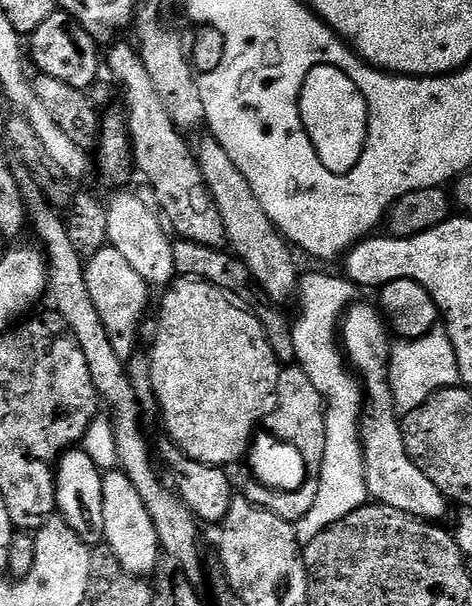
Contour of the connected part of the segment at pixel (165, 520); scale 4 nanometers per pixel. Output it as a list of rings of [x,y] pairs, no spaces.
[[[16,167],[16,180],[22,189],[22,197],[24,204],[28,207],[31,226],[36,227],[36,235],[39,246],[42,248],[46,262],[48,264],[48,291],[50,299],[52,295],[52,303],[55,314],[61,315],[66,321],[66,325],[74,333],[74,337],[78,341],[78,345],[82,345],[82,354],[86,357],[86,365],[90,365],[90,377],[96,386],[96,394],[100,396],[103,406],[108,407],[108,411],[112,414],[112,443],[116,446],[116,459],[119,470],[124,472],[126,477],[130,477],[130,481],[134,481],[134,489],[138,489],[138,494],[142,497],[142,501],[146,505],[146,509],[150,512],[150,521],[154,521],[154,529],[158,529],[158,541],[160,542],[160,550],[165,556],[168,555],[174,562],[180,566],[179,574],[187,579],[193,585],[200,585],[204,579],[204,559],[200,556],[200,529],[201,524],[192,514],[192,511],[180,499],[175,490],[167,482],[165,484],[160,480],[160,475],[156,472],[158,469],[157,460],[154,458],[153,448],[148,448],[148,439],[144,436],[145,424],[142,422],[140,414],[140,402],[134,393],[134,385],[130,385],[130,377],[125,360],[118,357],[118,353],[114,353],[113,346],[110,345],[110,336],[106,333],[106,325],[102,325],[102,317],[98,317],[98,308],[94,306],[94,300],[90,298],[90,289],[86,286],[86,273],[84,272],[85,256],[80,255],[74,245],[70,242],[70,233],[68,232],[67,222],[62,218],[61,212],[53,207],[48,199],[40,190],[34,181],[34,177],[25,167]]]

